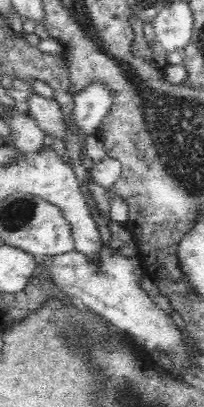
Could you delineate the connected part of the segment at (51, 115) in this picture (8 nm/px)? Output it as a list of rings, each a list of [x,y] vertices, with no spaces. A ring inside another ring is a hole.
[[[32,91],[26,99],[29,114],[38,122],[43,133],[64,138],[64,124],[60,114],[60,104],[54,97],[48,98]]]

